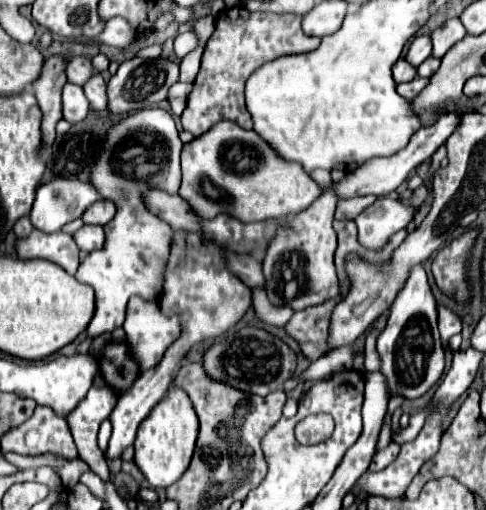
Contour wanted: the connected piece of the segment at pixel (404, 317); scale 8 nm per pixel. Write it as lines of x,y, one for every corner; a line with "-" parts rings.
423,265
413,267
405,287
399,291
391,307
387,327
377,339
377,353
381,359
379,371
387,377
391,397
401,395
407,401
413,401
427,393
443,375
445,351
441,347
437,329
437,303
431,295
431,287

